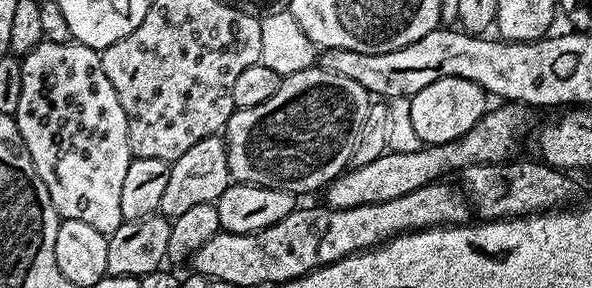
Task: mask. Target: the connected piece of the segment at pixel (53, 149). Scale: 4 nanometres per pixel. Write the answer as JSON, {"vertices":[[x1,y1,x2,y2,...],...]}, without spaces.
{"vertices":[[44,40,37,48,23,53,22,99,18,102,16,125,22,134,22,142,38,170,38,178,46,182,50,202,54,202,57,214,66,220,77,220,94,226,94,230,111,234,124,223,122,218,122,185,126,170,130,170,133,154,126,126,126,110,118,102,106,70,102,70,100,52,85,44,50,42]]}

